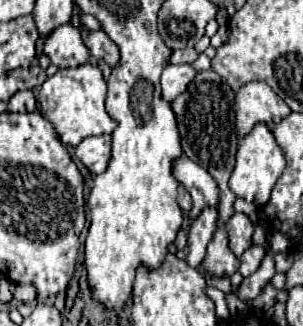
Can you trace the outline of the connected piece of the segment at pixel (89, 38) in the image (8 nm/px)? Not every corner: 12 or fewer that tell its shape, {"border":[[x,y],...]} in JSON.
{"border":[[81,27],[81,37],[93,59],[119,63],[117,45],[99,29]]}

